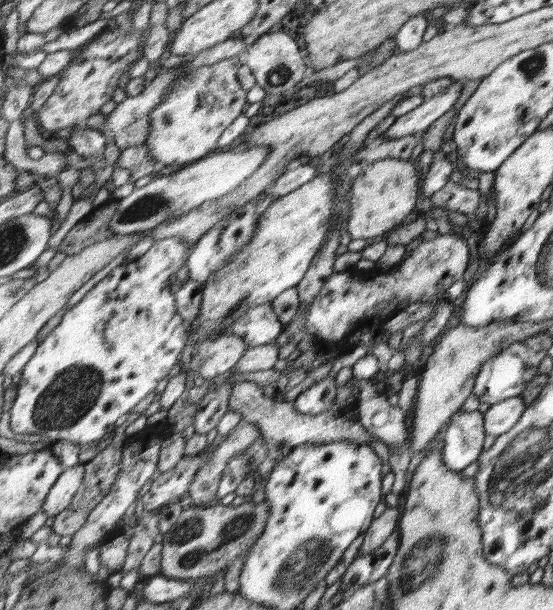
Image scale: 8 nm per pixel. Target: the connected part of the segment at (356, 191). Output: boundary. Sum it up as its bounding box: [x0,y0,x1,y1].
[347,158,420,240]

